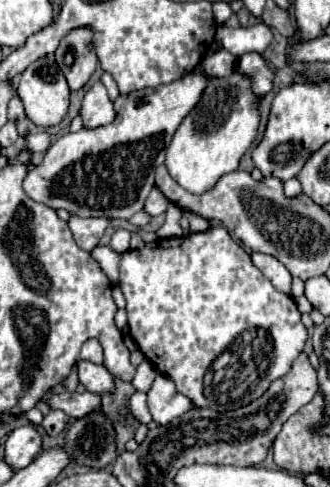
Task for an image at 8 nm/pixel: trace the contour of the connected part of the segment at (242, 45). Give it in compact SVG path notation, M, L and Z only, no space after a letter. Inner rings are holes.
M257 23L253 27L237 27L231 28L227 25L219 25L217 27L217 37L215 41L233 53L235 57L241 57L247 51L255 51L255 53L263 53L265 47L271 43L273 33L271 27L265 23Z

